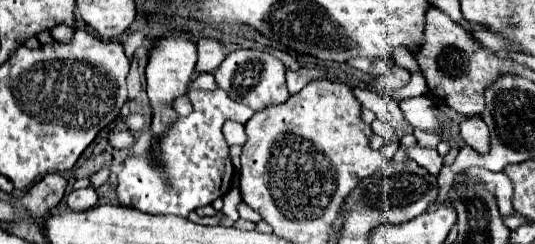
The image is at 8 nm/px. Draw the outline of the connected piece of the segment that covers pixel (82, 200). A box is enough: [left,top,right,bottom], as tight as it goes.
[66,186,98,210]

